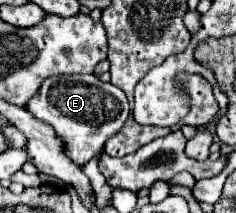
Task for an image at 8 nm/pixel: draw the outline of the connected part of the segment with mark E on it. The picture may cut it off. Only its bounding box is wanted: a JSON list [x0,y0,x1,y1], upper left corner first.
[25,74,129,166]

